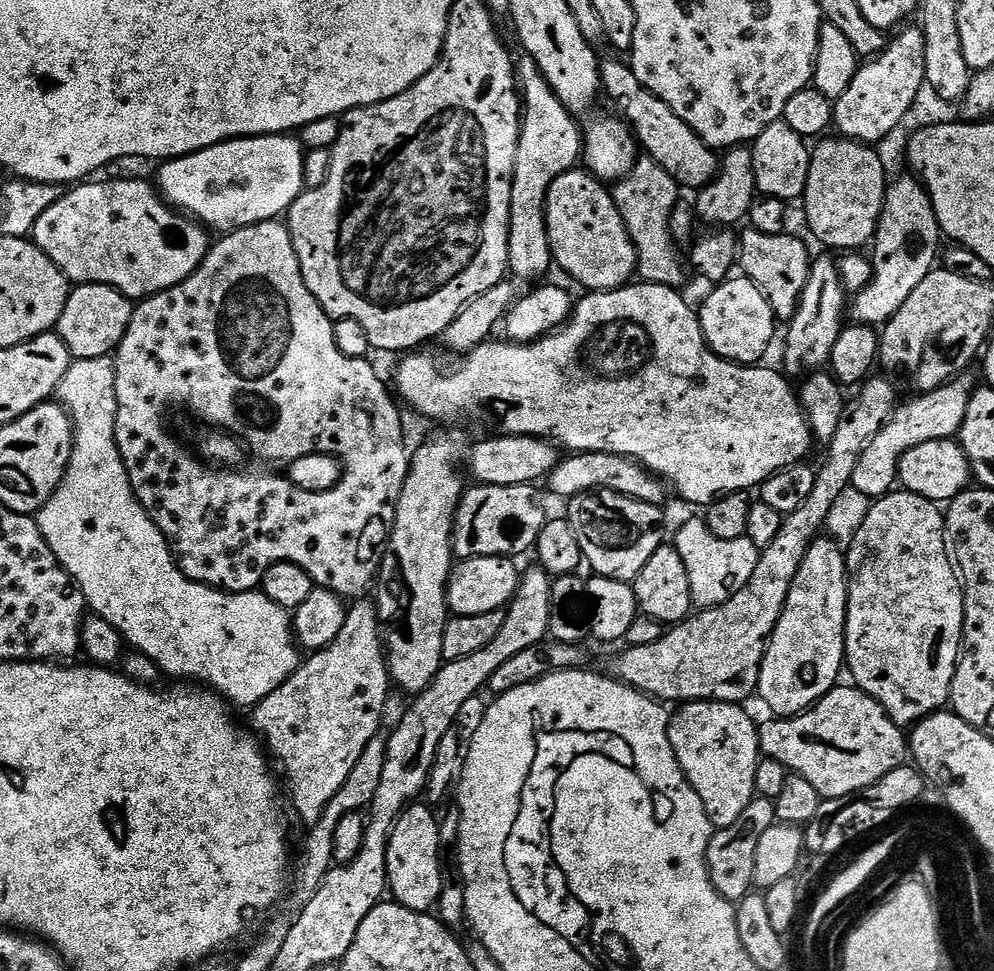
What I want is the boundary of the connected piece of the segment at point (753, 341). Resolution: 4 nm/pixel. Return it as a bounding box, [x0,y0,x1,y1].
[698,278,778,366]

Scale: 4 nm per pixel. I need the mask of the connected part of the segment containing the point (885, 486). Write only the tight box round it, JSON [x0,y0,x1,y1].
[850,374,974,498]

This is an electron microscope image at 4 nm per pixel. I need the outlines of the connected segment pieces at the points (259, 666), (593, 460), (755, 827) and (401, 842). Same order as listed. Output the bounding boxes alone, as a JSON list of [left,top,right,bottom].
[[34,356,302,710],[546,452,666,506],[706,799,777,902],[386,802,444,912]]

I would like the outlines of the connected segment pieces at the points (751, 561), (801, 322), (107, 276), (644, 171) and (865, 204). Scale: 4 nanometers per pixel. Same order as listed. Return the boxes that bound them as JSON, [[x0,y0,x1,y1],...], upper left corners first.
[[674,519,760,609],[783,256,846,377],[31,180,210,302],[611,158,686,289],[802,138,886,250]]

